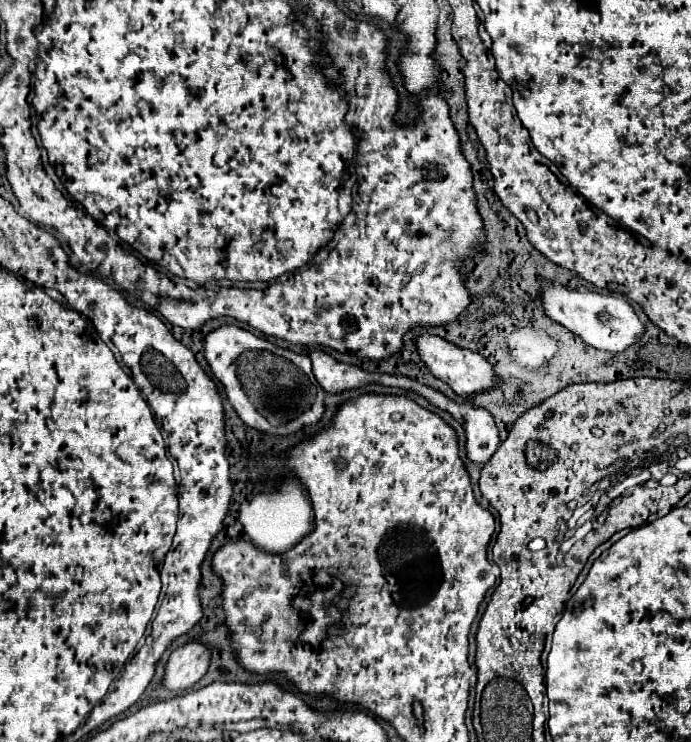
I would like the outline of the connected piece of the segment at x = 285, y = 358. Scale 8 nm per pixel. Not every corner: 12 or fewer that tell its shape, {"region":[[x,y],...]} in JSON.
{"region":[[245,329],[205,337],[241,421],[293,435],[319,423],[311,359]]}

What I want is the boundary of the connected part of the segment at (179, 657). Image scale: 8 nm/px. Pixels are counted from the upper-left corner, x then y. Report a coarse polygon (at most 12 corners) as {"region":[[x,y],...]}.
{"region":[[199,641],[177,647],[163,685],[185,691],[209,669],[211,651]]}

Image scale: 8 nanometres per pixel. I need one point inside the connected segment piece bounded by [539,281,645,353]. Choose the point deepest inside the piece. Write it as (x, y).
(606, 322)

